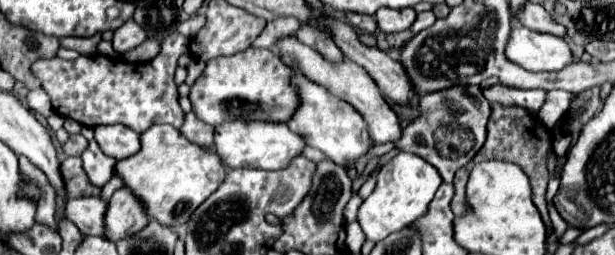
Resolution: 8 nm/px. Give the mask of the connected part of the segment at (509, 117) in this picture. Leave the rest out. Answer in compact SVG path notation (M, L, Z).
M492 103L492 121L488 123L488 141L484 143L484 149L480 149L480 153L464 169L458 169L458 173L454 177L454 199L452 199L454 215L462 217L466 213L466 181L468 181L468 175L470 175L472 167L476 163L496 159L496 161L516 163L516 165L522 167L522 171L530 179L532 193L534 193L534 203L540 209L540 215L544 217L546 227L550 229L550 217L548 217L548 209L546 209L546 185L548 185L546 155L550 151L550 143L552 143L552 137L550 137L548 129L542 123L538 123L534 117L530 117L530 113L526 109L504 107L500 103Z

